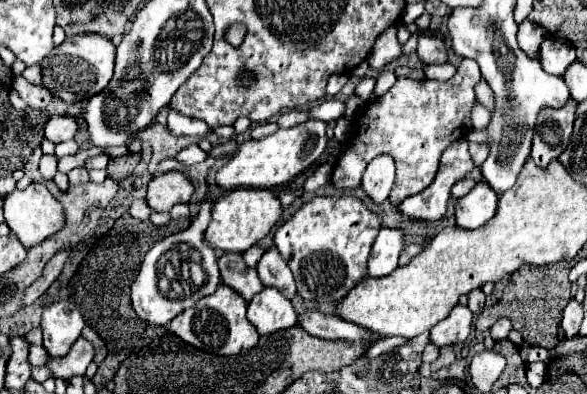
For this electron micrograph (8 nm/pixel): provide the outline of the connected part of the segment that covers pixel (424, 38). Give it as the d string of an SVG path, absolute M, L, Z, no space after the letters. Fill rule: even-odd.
M421 34L417 54L425 64L445 64L447 62L447 46L439 36Z

